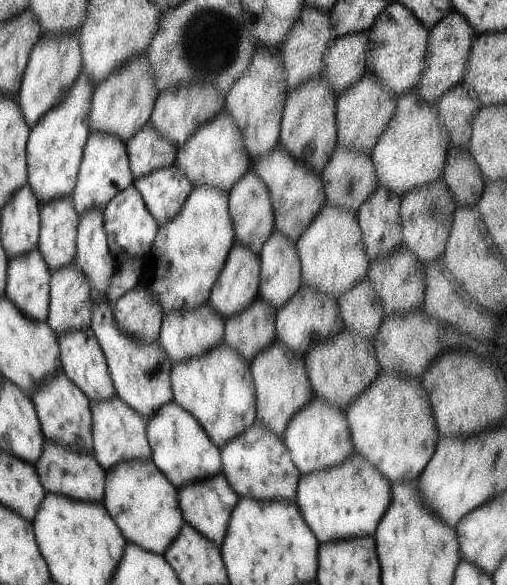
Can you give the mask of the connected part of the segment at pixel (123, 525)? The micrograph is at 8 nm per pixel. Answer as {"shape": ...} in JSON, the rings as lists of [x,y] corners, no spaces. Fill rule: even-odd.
{"shape":[[[152,458],[119,461],[106,472],[102,504],[127,542],[138,545],[150,553],[164,555],[185,522],[180,509],[178,490],[154,465]]]}

